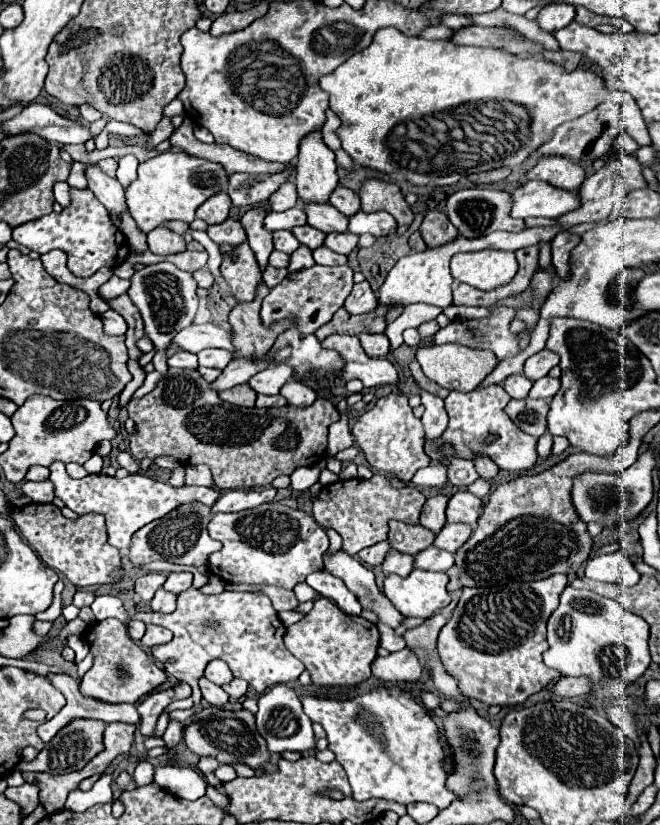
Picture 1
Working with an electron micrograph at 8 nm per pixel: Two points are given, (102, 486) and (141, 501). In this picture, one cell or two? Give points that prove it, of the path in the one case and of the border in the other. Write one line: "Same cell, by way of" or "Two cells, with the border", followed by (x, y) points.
Same cell, by way of (125, 495)

